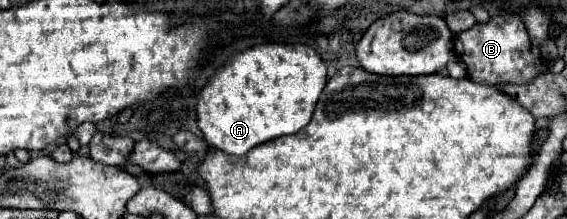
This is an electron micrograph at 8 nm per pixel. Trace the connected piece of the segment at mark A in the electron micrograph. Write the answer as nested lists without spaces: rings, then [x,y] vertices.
[[[269,42],[237,53],[203,87],[197,99],[197,125],[207,143],[243,157],[253,147],[303,129],[327,83],[327,67],[313,47]]]

